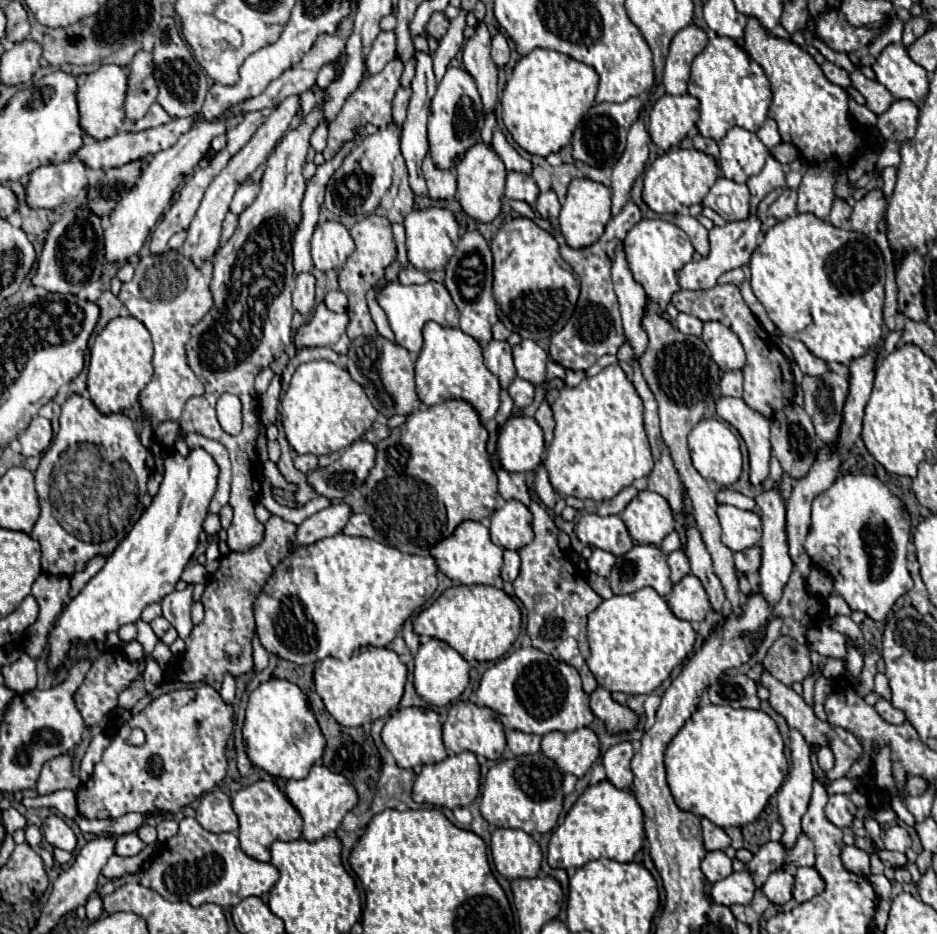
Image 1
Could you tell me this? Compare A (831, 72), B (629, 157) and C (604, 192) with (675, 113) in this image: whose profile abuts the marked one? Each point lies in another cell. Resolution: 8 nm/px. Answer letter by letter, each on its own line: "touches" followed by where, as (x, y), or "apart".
A: apart
B: touches (648, 134)
C: apart

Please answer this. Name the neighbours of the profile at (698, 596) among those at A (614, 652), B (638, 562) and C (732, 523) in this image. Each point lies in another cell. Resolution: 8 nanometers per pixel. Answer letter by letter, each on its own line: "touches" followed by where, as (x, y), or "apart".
A: touches (675, 614)
B: touches (670, 591)
C: apart

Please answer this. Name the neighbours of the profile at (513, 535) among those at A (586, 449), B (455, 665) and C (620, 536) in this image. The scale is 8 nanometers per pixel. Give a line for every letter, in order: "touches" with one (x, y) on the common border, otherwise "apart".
A: apart
B: apart
C: apart

